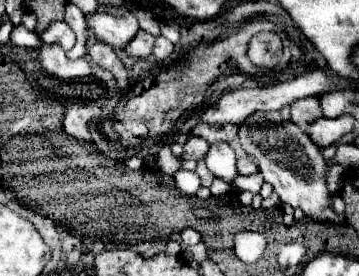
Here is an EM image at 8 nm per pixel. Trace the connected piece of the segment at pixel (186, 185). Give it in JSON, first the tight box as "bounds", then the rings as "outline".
{"bounds":[174,170,200,196],"outline":[[[178,170],[174,174],[174,182],[176,182],[176,190],[180,190],[184,196],[194,196],[196,190],[200,188],[198,174],[190,170]]]}

